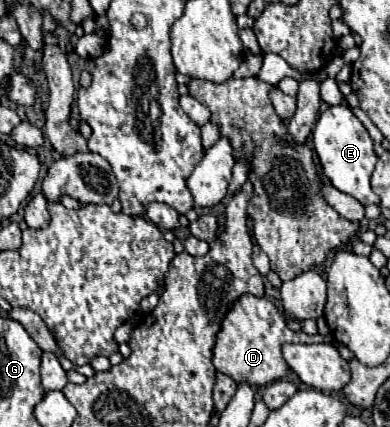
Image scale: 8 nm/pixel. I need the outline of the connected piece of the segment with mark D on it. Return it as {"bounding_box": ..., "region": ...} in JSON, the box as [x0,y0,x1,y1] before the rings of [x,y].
{"bounding_box":[213,295,333,385],"region":[[[243,295],[223,319],[223,329],[217,335],[213,349],[213,363],[219,373],[233,377],[237,383],[267,385],[289,373],[289,365],[281,355],[285,343],[333,343],[331,335],[307,335],[303,331],[291,331],[285,317],[267,297]]]}

